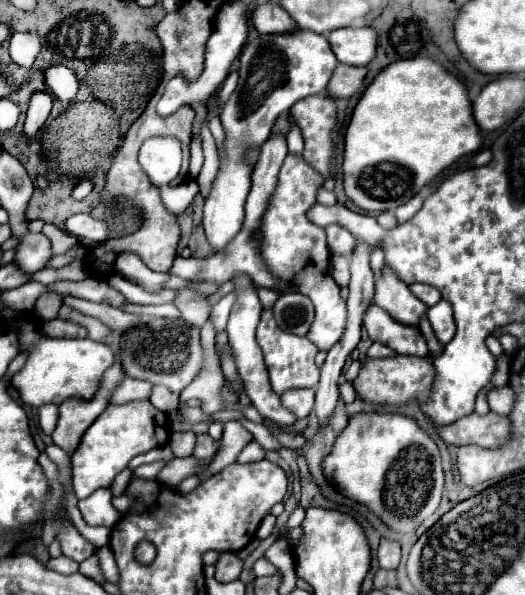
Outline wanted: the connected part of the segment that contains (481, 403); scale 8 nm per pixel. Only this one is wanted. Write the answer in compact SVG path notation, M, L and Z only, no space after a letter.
M488 383L485 387L481 389L479 394L477 395L475 403L475 412L479 415L485 415L489 412L489 407L486 398L486 394L488 391L486 390L491 390L493 387L494 386L491 383Z

